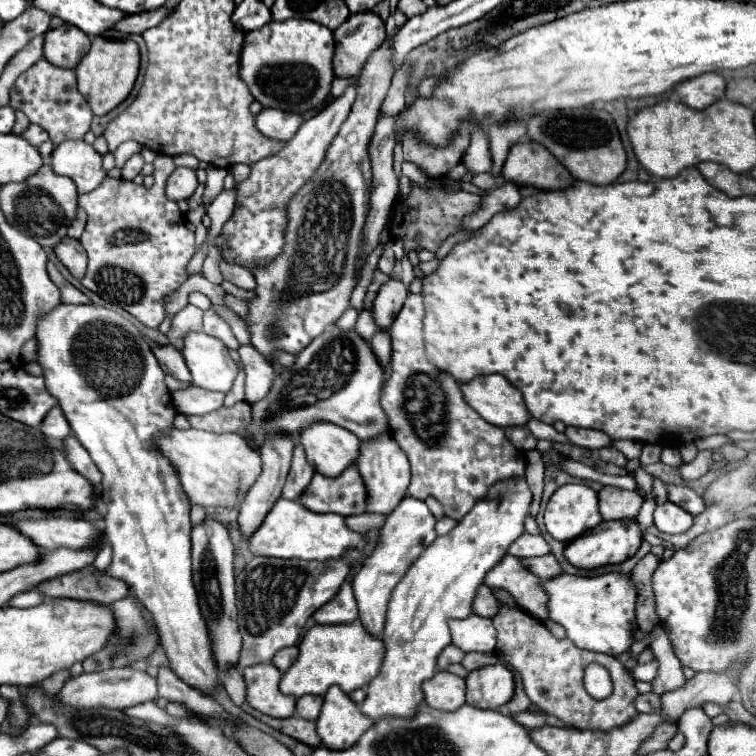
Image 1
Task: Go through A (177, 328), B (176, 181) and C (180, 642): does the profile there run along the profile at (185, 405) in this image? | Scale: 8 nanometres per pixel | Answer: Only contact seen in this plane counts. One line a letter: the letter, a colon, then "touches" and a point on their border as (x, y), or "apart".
A: apart
B: apart
C: touches (172, 403)

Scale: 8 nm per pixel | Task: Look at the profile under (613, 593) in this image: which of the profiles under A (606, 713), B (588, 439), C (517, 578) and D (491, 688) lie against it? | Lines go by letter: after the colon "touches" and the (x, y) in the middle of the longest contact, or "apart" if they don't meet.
A: touches (589, 649)
B: apart
C: touches (546, 599)
D: apart

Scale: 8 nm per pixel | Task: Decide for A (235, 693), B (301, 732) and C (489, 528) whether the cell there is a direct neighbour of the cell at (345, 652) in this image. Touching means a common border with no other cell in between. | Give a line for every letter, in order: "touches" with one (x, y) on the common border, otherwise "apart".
A: apart
B: apart
C: touches (381, 662)

